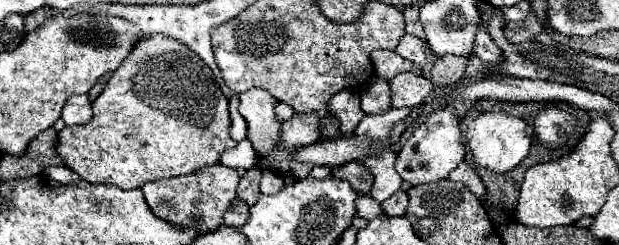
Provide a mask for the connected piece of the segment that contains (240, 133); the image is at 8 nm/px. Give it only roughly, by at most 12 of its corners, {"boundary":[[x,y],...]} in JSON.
{"boundary":[[238,96],[230,98],[230,134],[236,142],[246,138],[246,122],[238,114]]}

